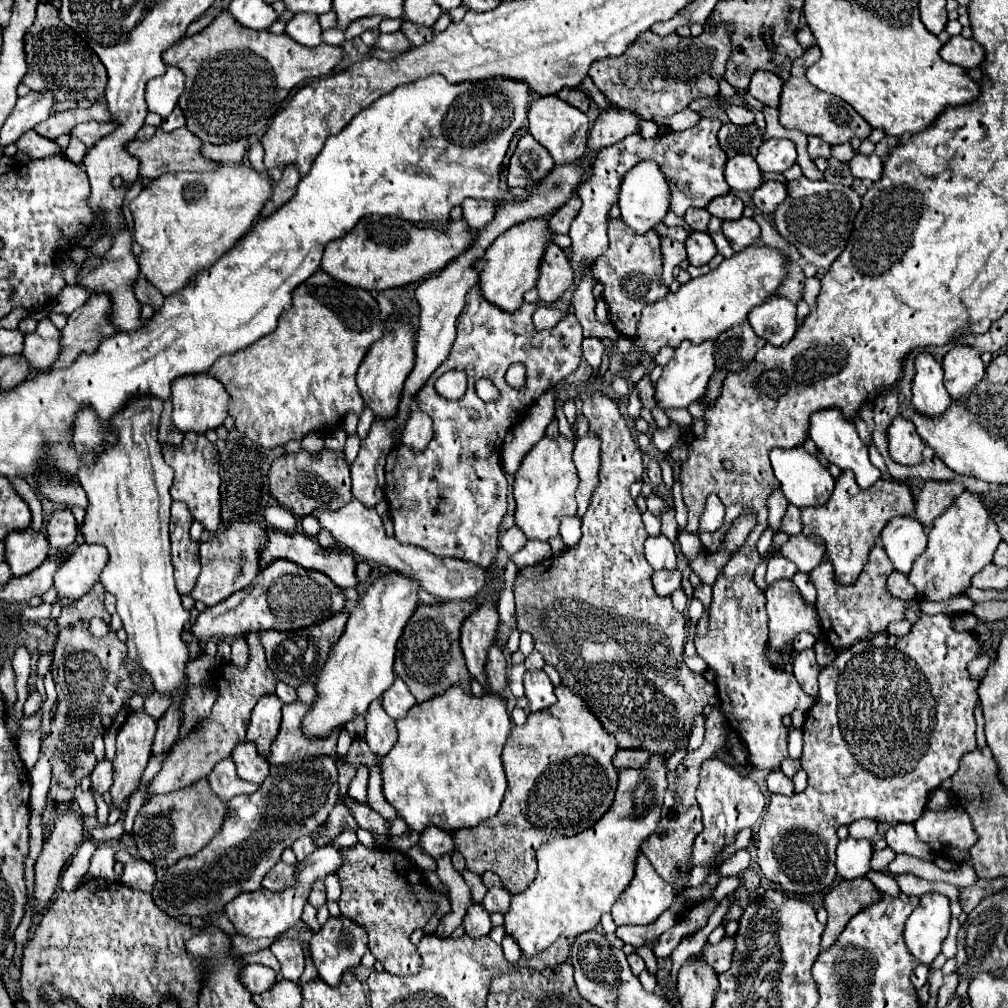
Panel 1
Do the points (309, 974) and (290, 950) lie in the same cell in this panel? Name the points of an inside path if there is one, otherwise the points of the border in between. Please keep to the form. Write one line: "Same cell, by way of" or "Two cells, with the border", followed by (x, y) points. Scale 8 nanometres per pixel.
Two cells, with the border (298, 982), (299, 978), (301, 977), (301, 974), (303, 974), (303, 972), (305, 971), (305, 948)

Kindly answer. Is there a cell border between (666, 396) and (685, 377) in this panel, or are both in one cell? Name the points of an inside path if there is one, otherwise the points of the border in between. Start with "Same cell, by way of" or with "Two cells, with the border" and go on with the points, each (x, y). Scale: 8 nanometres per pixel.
Same cell, by way of (673, 384)

